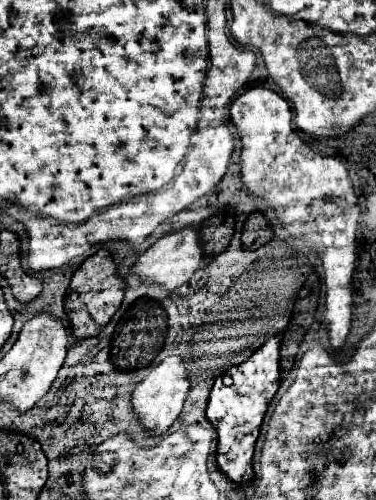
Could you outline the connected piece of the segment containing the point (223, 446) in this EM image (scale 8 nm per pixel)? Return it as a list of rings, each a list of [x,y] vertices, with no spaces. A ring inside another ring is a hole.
[[[280,333],[266,339],[266,343],[254,349],[246,361],[226,369],[226,373],[222,373],[214,381],[214,387],[210,391],[206,417],[218,431],[218,467],[236,483],[248,483],[254,477],[254,443],[260,435],[260,425],[266,415],[266,409],[280,387],[280,341]]]

